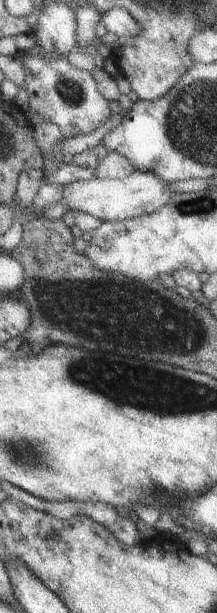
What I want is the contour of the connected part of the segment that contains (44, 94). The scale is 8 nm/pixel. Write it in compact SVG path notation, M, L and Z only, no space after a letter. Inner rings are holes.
M41 52L35 56L22 55L19 59L25 70L24 89L29 98L28 110L57 124L63 132L64 139L89 134L114 115L107 98L99 94L97 82L93 80L91 72L75 67L66 58L48 56Z

